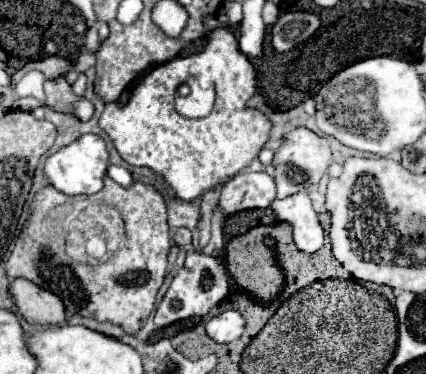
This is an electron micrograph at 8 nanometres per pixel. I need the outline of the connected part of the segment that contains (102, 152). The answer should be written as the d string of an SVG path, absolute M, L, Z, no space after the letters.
M84 134L70 146L58 150L56 154L50 154L44 166L44 174L50 184L54 184L60 192L68 196L76 194L96 194L104 188L104 178L108 174L108 150L104 138L96 134Z

